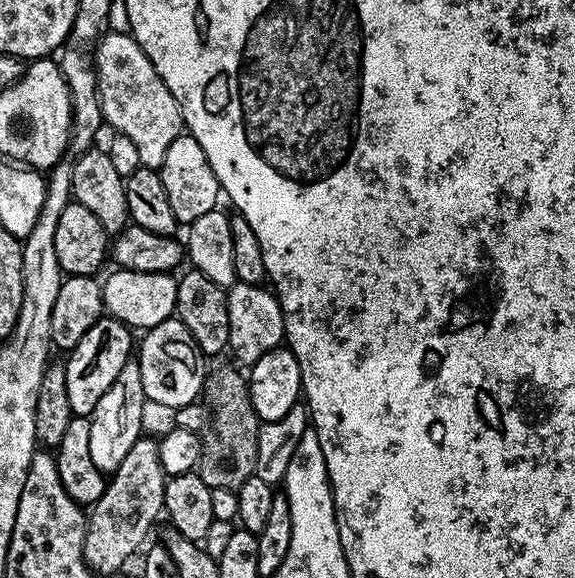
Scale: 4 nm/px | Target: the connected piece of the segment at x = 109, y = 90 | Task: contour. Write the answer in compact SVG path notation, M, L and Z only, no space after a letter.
M130 33L103 35L96 43L93 65L97 68L97 101L101 103L104 125L135 143L141 165L160 171L167 148L183 132L181 109L175 96L171 96L167 84L163 84L159 72L155 72L151 60L147 60Z

